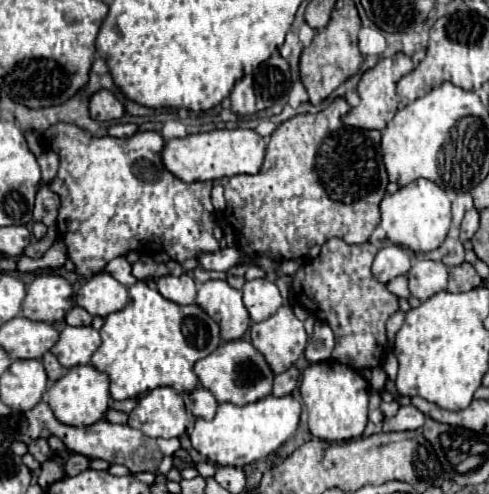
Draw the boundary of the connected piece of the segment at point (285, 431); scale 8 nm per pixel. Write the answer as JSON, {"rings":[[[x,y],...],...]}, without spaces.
{"rings":[[[267,396],[245,406],[219,404],[215,418],[197,418],[195,428],[191,432],[191,444],[205,460],[217,466],[243,468],[279,450],[297,432],[299,414],[301,404],[293,396]]]}

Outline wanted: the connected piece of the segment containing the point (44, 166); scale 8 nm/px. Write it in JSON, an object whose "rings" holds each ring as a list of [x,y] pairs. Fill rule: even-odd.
{"rings":[[[47,150],[43,152],[39,158],[37,158],[39,166],[41,166],[41,182],[49,182],[57,176],[57,170],[59,170],[59,156],[53,152],[53,150]]]}

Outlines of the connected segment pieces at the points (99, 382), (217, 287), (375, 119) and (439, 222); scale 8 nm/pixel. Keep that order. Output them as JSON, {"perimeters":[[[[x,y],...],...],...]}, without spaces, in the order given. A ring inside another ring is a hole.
{"perimeters":[[[[75,366],[67,370],[67,374],[57,380],[49,390],[49,406],[59,422],[65,422],[69,426],[93,426],[99,422],[107,408],[109,408],[109,376],[105,372],[99,372],[95,366]]],[[[207,280],[199,288],[195,302],[221,326],[221,338],[225,342],[241,338],[251,326],[241,292],[231,288],[225,280]]],[[[395,54],[395,56],[389,56],[389,58],[383,58],[377,62],[375,68],[367,70],[361,80],[359,80],[359,86],[357,86],[357,92],[359,92],[359,98],[361,98],[361,104],[351,108],[347,116],[343,116],[343,122],[349,124],[349,126],[355,126],[355,128],[363,128],[363,130],[383,130],[385,124],[393,118],[395,110],[397,110],[397,92],[395,92],[395,86],[397,82],[409,74],[413,70],[413,60],[407,56],[407,54]]],[[[425,178],[415,180],[395,194],[387,194],[381,202],[381,226],[387,232],[387,238],[403,248],[413,252],[431,252],[443,244],[451,228],[451,200],[435,182]]]]}

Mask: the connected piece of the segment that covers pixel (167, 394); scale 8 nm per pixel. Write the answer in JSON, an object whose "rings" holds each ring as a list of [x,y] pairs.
{"rings":[[[173,388],[151,390],[137,402],[135,410],[129,414],[129,426],[139,428],[143,434],[151,438],[179,438],[181,434],[186,433],[187,426],[191,422],[193,426],[194,421],[193,415],[186,411],[183,396]]]}

